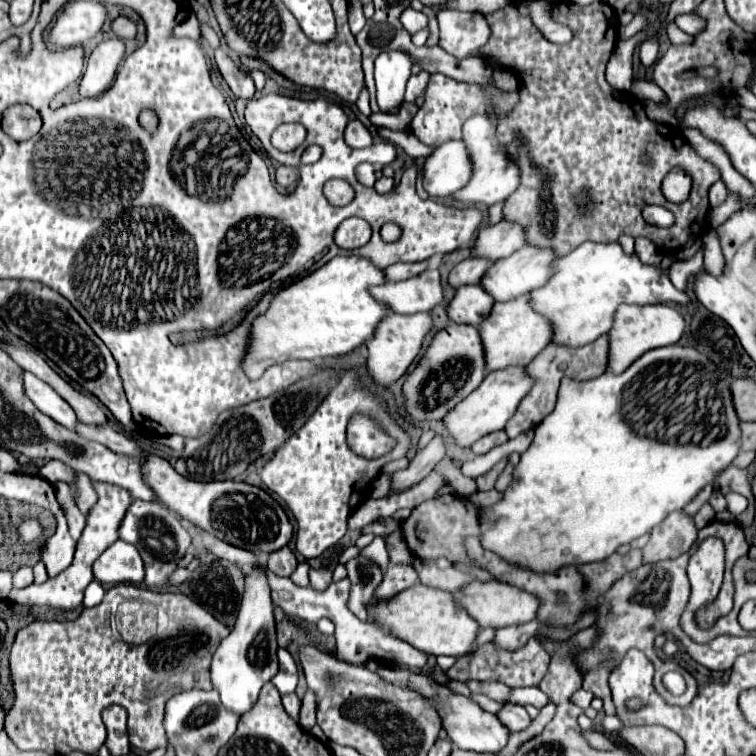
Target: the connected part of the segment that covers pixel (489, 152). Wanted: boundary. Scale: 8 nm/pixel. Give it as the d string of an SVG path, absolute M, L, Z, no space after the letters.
M473 115L463 125L463 141L467 143L473 159L473 177L471 181L457 191L453 197L463 203L475 203L475 205L487 205L491 207L497 201L505 201L521 183L521 169L511 169L511 159L505 147L499 143L495 125L485 115Z

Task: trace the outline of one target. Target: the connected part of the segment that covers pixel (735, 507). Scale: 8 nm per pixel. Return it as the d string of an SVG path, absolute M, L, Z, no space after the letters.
M725 493L725 499L727 499L727 509L737 517L739 513L745 511L747 507L747 499L739 493Z

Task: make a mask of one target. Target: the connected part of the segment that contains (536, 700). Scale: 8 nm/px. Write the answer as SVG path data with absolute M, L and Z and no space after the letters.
M513 687L505 703L509 703L509 705L535 705L537 709L543 709L549 703L549 697L537 687Z

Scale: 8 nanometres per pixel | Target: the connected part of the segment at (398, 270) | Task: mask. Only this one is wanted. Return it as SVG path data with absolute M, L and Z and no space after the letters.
M425 261L425 263L395 263L385 269L385 275L389 281L403 281L403 279L415 277L417 273L423 273L427 267L429 267L429 261Z

